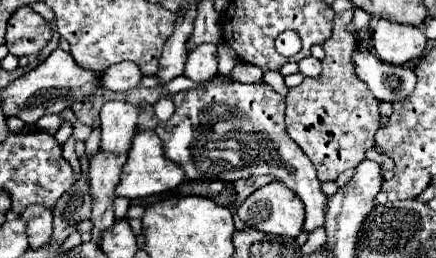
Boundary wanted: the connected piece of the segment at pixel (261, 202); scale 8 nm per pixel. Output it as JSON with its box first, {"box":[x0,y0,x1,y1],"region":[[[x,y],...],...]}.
{"box":[236,182,304,238],"region":[[[270,182],[262,188],[258,188],[248,200],[244,200],[244,204],[236,212],[248,228],[268,232],[268,234],[296,238],[302,232],[302,226],[304,226],[304,204],[282,182]]]}

